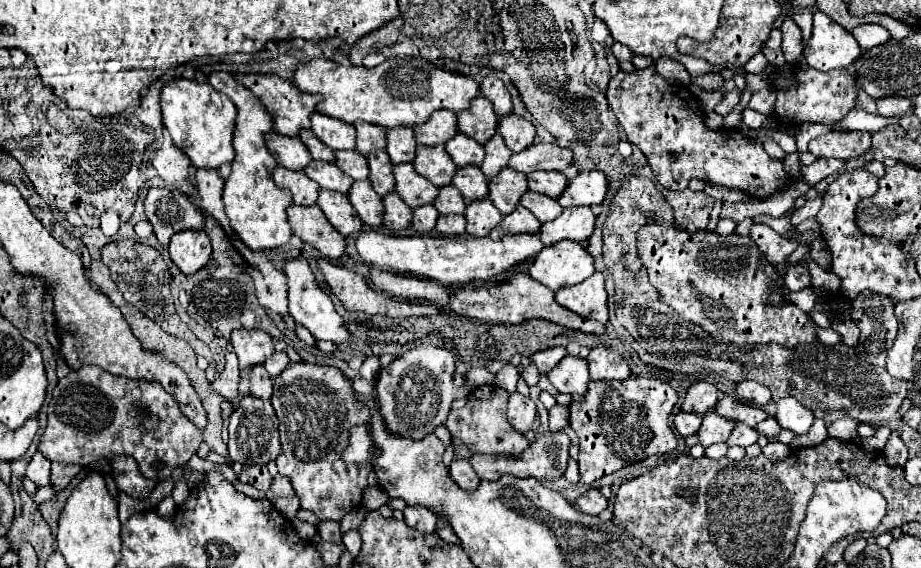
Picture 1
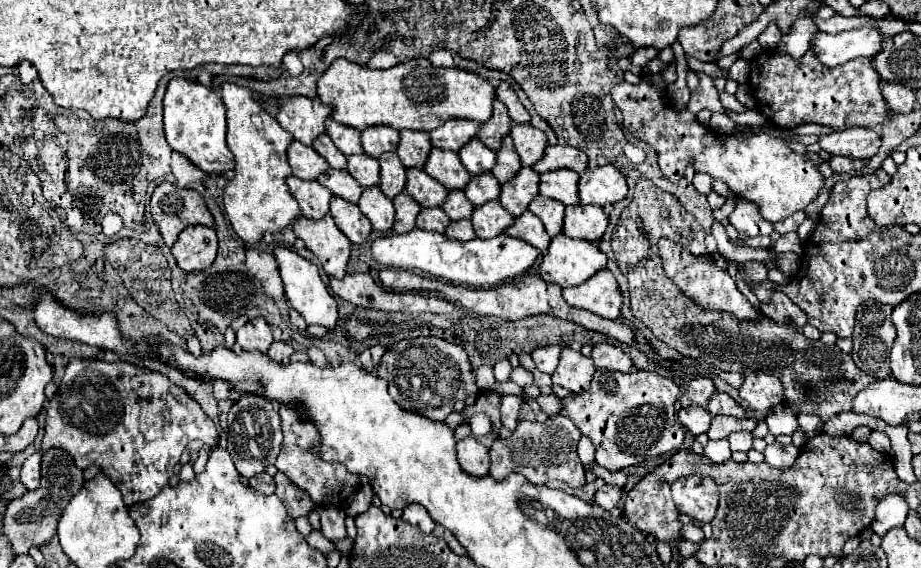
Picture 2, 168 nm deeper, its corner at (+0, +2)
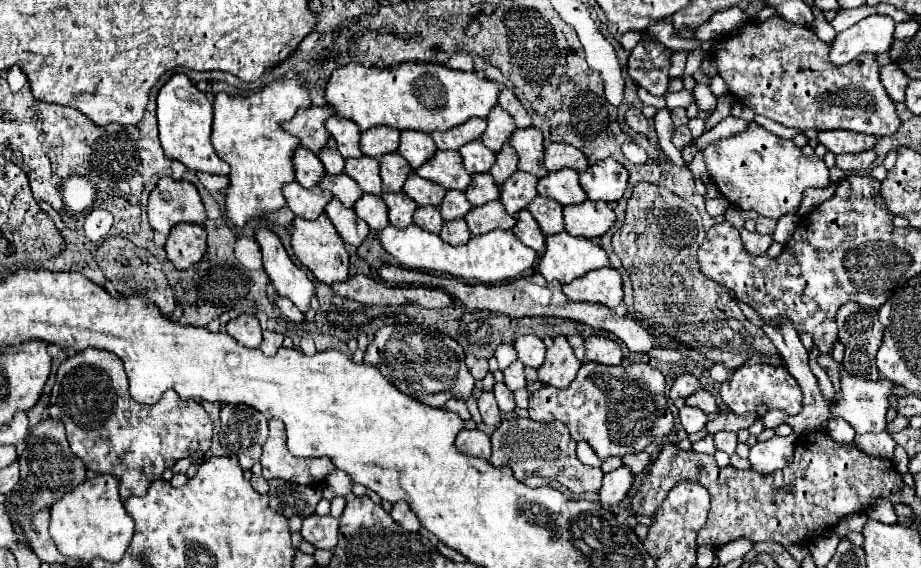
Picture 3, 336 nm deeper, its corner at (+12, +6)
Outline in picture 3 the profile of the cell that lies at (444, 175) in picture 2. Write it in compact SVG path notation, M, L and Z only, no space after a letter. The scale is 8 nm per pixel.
M438 151L428 163L424 163L416 173L428 181L442 185L444 189L468 189L472 175L464 169L458 151Z

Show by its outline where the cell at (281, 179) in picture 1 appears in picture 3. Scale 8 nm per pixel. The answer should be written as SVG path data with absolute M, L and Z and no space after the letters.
M288 183L284 187L284 197L292 213L304 219L318 219L324 213L328 201L332 201L332 195L328 191L322 191L318 185L304 189L300 187L300 183Z

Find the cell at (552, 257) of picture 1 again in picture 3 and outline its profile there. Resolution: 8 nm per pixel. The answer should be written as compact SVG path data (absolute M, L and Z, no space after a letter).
M566 231L546 239L546 253L540 259L540 273L544 279L570 283L592 269L608 267L606 251L592 239L574 237Z

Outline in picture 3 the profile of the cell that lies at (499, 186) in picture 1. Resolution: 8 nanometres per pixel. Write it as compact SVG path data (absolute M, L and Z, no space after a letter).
M516 171L500 189L502 189L502 197L500 201L504 203L506 211L510 215L520 213L522 209L528 207L528 203L538 195L536 191L536 183L538 177L528 175L524 171Z

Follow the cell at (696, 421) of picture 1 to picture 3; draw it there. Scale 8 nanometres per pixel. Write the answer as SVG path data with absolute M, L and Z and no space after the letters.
M684 405L684 407L680 409L680 421L682 421L686 433L698 433L698 431L702 431L702 429L706 427L708 419L710 419L710 417L708 417L704 411L696 409L696 407Z

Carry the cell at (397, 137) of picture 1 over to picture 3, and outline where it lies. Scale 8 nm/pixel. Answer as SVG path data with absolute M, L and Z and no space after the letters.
M402 131L398 153L408 159L408 163L418 169L422 163L432 159L432 153L436 153L436 145L430 135L424 135L420 131Z

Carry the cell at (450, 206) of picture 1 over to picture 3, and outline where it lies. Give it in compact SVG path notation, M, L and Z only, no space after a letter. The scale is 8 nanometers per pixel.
M448 191L442 205L440 205L440 213L444 217L444 221L454 221L464 217L468 211L472 209L472 205L468 203L466 195L460 191Z

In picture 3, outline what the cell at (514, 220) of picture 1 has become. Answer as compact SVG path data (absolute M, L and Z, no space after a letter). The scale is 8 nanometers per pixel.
M528 209L520 211L518 213L518 223L514 225L514 235L524 243L528 245L530 249L534 249L536 253L544 253L544 247L546 247L546 235L542 233L540 225L536 223L536 219L532 217L532 213Z

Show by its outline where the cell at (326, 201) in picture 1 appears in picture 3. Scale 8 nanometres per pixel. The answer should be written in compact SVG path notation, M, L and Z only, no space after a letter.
M332 199L326 207L326 215L330 217L332 225L336 227L336 231L344 239L344 243L354 245L354 247L362 245L370 227L354 213L354 209L348 209L338 199Z

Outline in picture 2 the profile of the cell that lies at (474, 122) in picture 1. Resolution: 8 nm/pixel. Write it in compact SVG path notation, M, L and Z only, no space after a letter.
M496 99L496 103L492 103L492 119L488 119L488 123L482 123L480 135L476 135L486 147L490 149L498 149L500 147L500 139L510 131L512 121L506 113L506 107Z

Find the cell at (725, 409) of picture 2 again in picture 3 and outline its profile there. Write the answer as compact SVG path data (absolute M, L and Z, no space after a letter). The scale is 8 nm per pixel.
M700 389L700 391L692 393L692 395L686 399L686 405L702 409L706 415L714 415L714 413L718 413L716 399L714 399L714 397L712 397L708 391L704 391L704 389Z

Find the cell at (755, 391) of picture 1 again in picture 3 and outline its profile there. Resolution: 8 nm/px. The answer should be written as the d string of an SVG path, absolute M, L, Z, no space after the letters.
M770 363L742 365L740 369L736 369L730 381L722 383L720 397L724 405L738 415L748 411L764 415L768 409L778 409L778 411L784 411L786 415L798 415L802 407L802 391L796 379L792 379L792 375L788 375L788 371L782 365L770 365Z

